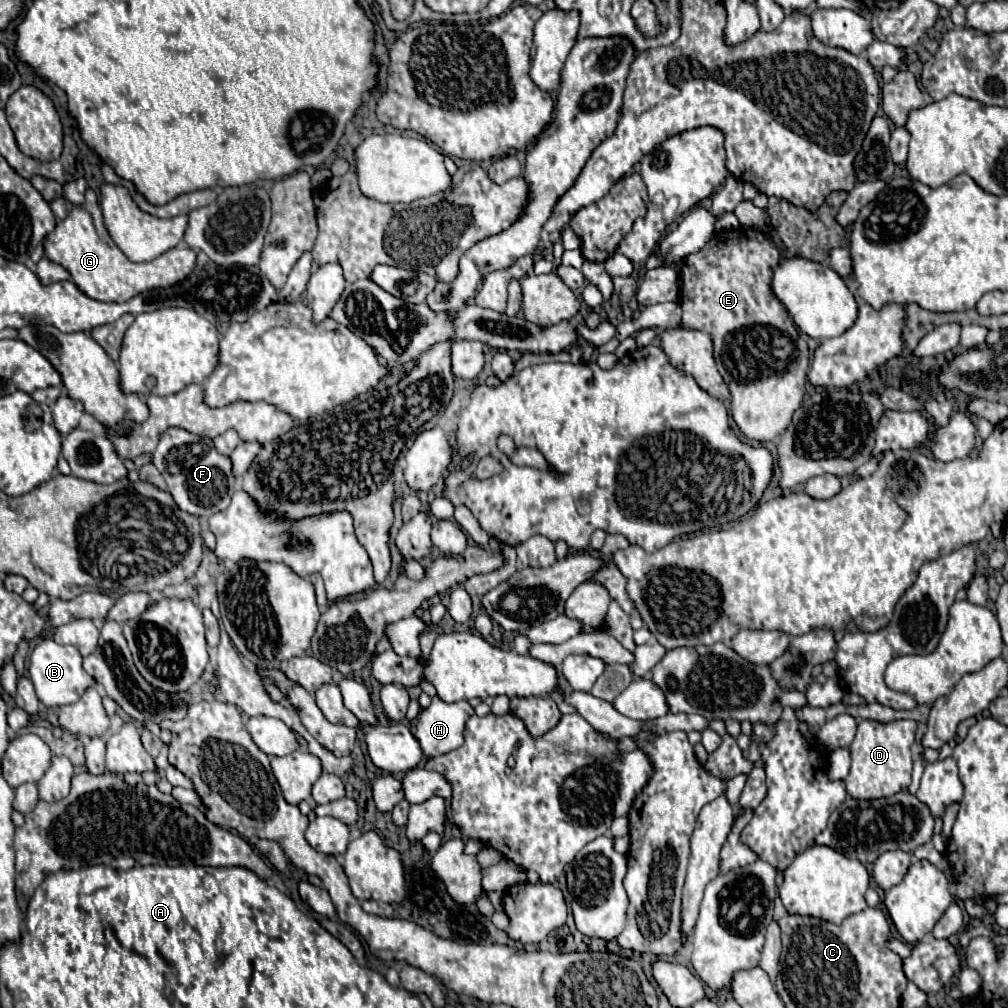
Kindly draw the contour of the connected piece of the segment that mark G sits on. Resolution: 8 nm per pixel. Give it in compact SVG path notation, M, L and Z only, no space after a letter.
M74 207L72 213L64 221L58 221L56 229L48 235L44 245L44 255L68 269L74 283L80 291L96 301L112 301L124 303L138 293L150 289L166 289L176 283L182 283L196 267L196 251L188 247L174 247L156 257L150 263L134 263L130 261L118 247L108 247L96 233L92 217L86 209Z

